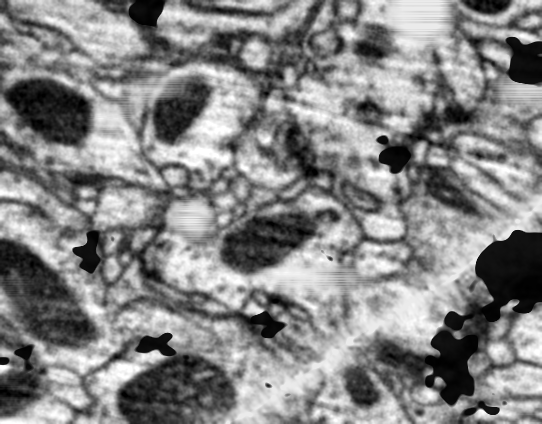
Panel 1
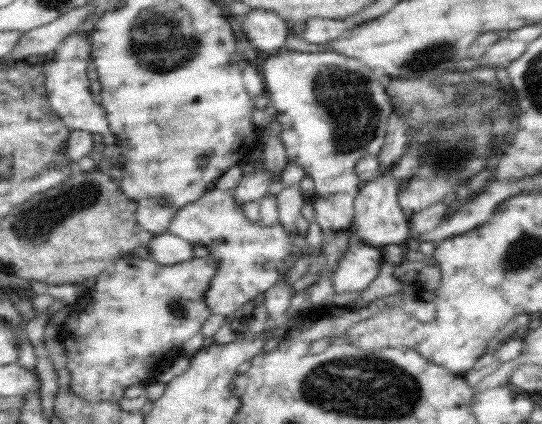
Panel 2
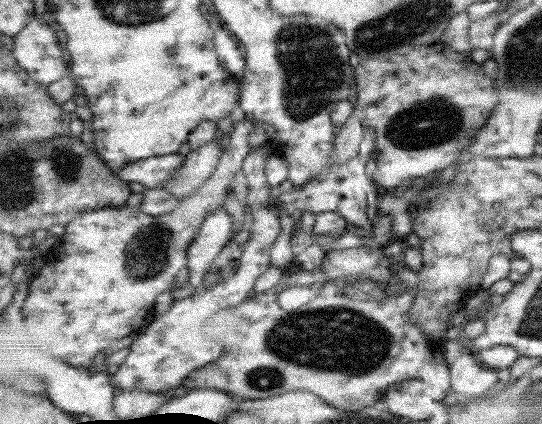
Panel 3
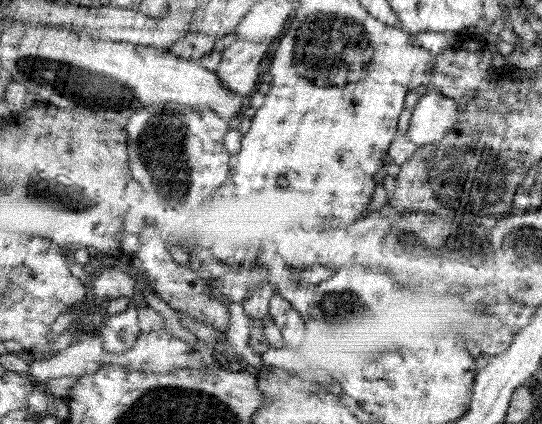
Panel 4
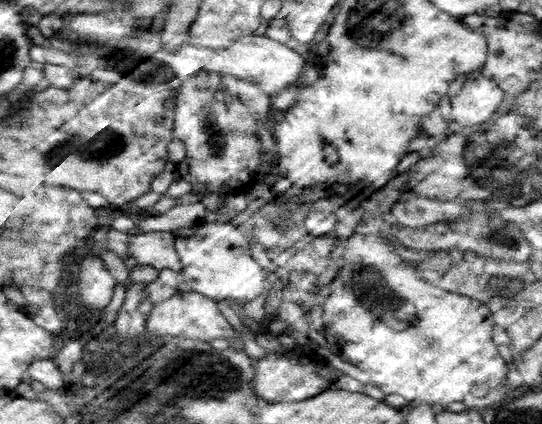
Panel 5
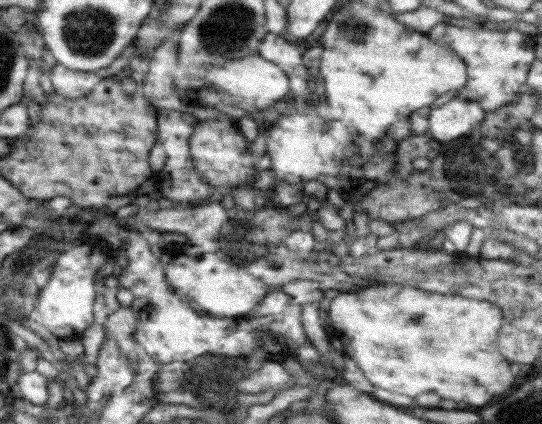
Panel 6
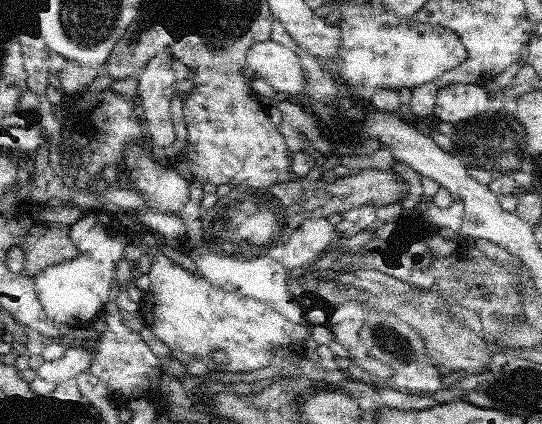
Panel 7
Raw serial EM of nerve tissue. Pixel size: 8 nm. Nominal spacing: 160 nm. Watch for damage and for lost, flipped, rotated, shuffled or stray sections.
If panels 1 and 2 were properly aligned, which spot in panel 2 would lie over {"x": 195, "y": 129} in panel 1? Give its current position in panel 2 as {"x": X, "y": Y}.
{"x": 340, "y": 125}

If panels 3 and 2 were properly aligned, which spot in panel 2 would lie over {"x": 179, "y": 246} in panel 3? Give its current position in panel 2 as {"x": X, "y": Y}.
{"x": 210, "y": 293}

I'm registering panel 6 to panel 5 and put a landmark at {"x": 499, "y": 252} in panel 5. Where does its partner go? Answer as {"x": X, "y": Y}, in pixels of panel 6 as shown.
{"x": 503, "y": 253}

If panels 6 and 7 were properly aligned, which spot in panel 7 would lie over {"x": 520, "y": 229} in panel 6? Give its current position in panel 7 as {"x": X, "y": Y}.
{"x": 505, "y": 213}

